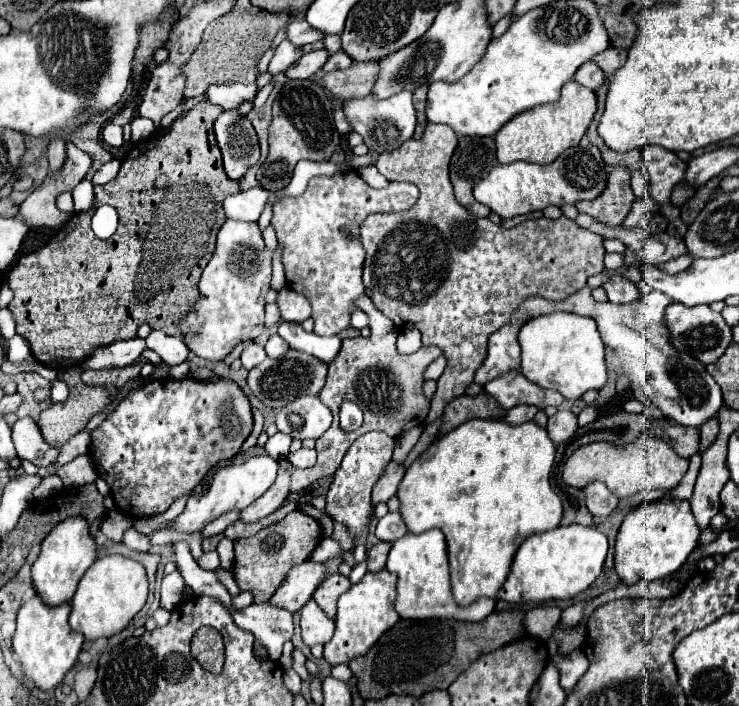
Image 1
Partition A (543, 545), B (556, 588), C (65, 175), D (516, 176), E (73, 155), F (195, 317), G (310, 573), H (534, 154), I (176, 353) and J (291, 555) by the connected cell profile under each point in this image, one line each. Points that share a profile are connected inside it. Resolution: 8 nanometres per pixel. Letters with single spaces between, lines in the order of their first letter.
A B
C E
D
F
G
H
I
J

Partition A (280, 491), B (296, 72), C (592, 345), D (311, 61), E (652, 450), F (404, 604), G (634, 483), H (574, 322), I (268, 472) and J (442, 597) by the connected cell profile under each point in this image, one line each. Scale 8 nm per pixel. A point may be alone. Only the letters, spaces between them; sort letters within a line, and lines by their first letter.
A
B D
C H
E G
F J
I

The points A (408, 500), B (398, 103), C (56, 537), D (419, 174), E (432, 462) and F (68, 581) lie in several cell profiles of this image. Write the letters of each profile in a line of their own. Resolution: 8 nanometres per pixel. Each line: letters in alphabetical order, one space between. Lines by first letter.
A E
B
C F
D

